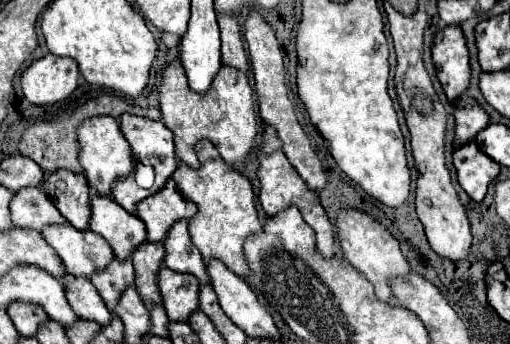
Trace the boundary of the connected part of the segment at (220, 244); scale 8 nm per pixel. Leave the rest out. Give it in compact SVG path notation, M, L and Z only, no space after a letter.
M208 140L198 142L196 152L198 152L198 158L202 160L200 170L192 170L190 166L180 162L178 170L172 174L182 194L198 206L198 214L188 224L192 242L200 250L204 264L210 264L212 260L220 260L230 270L234 270L238 276L252 278L250 274L252 270L246 264L246 256L244 256L244 242L246 238L262 232L262 220L254 204L252 184L246 176L242 176L240 172L224 164L214 144L210 144Z

